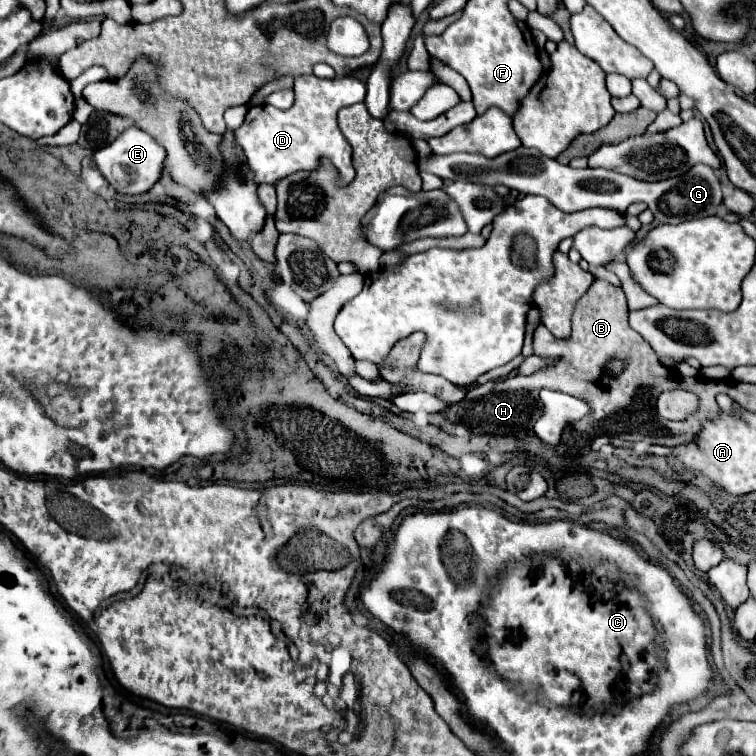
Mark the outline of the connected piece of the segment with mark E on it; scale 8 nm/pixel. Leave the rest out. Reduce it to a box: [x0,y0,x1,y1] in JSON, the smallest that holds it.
[94,125,166,195]

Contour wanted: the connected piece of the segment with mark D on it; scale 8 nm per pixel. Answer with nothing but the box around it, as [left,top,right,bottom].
[236,75,366,183]

